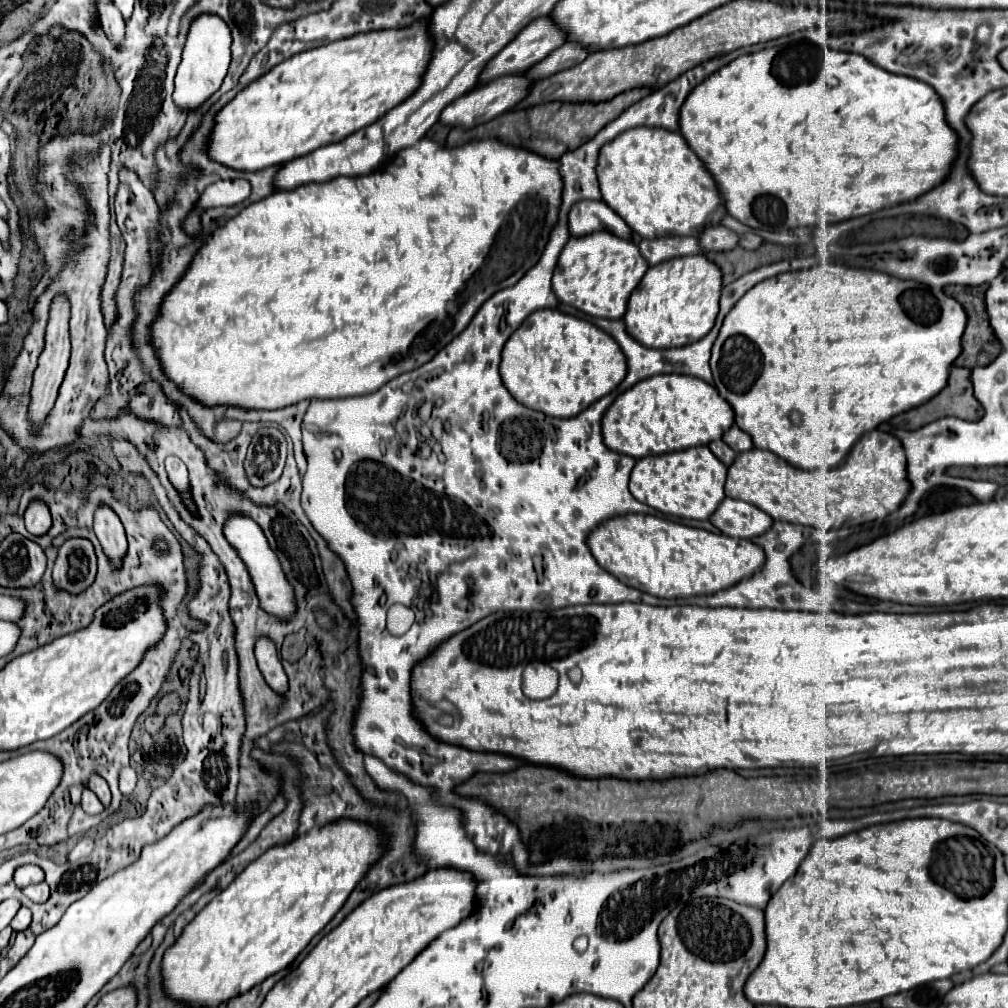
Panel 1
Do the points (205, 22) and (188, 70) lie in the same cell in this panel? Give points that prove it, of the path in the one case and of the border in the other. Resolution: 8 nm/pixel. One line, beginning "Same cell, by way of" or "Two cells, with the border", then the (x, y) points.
Same cell, by way of (200, 46)

